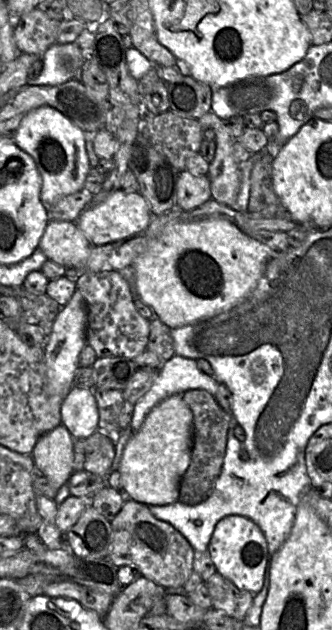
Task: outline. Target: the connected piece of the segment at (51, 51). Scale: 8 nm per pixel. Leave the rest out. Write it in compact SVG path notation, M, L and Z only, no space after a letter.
M76 43L50 46L43 54L43 70L35 79L27 77L27 84L37 86L55 86L71 80L79 73L85 52Z

